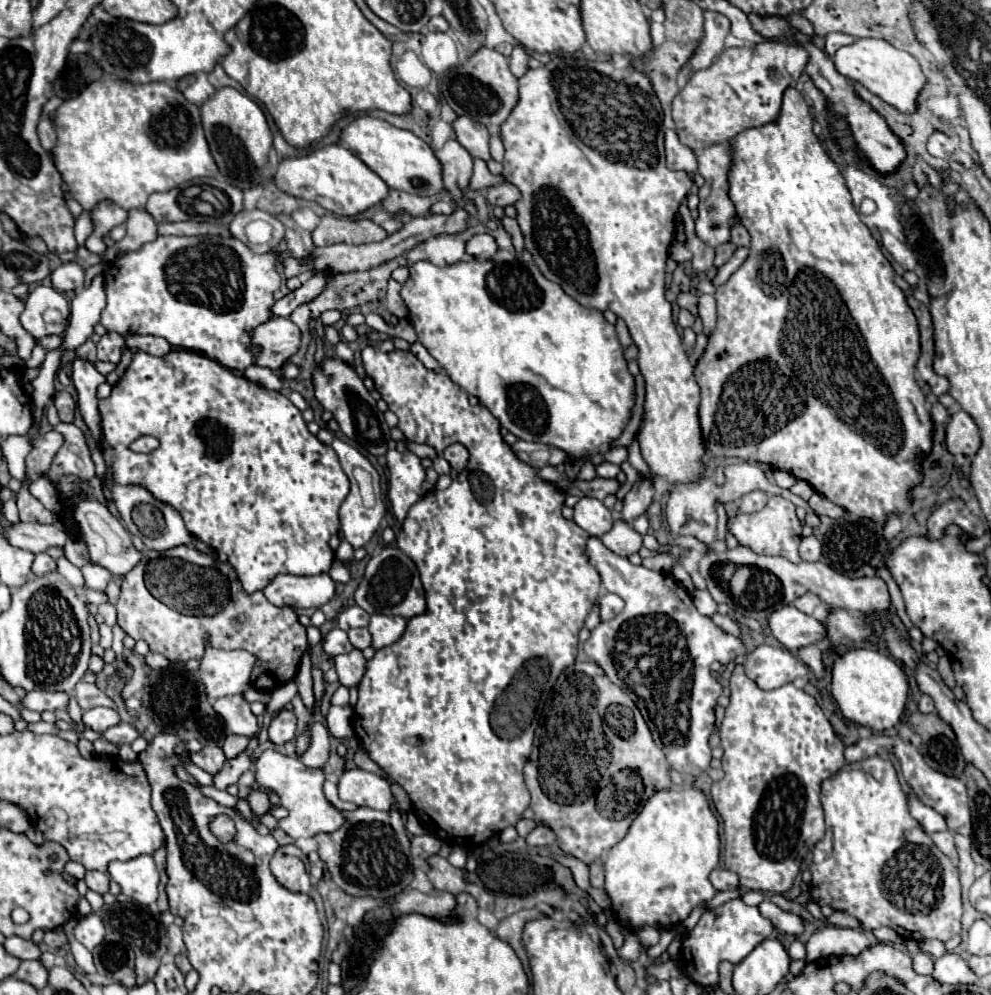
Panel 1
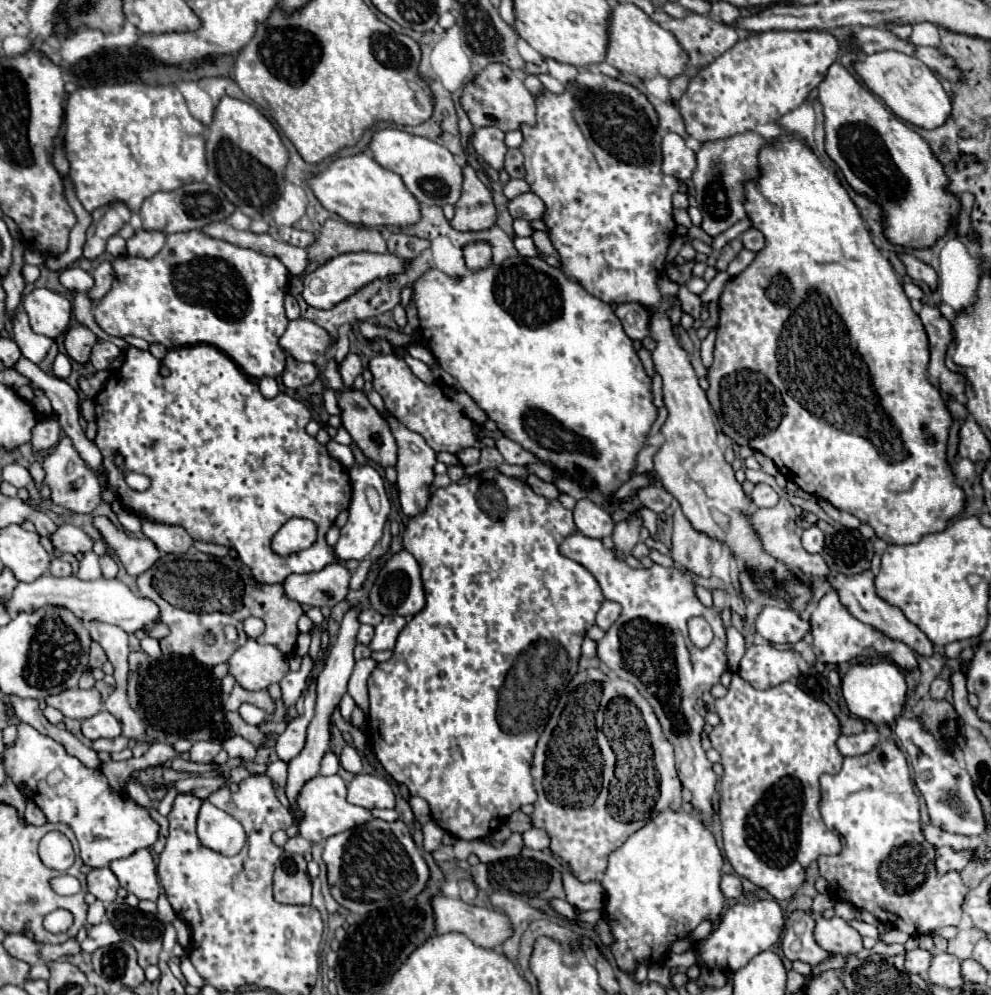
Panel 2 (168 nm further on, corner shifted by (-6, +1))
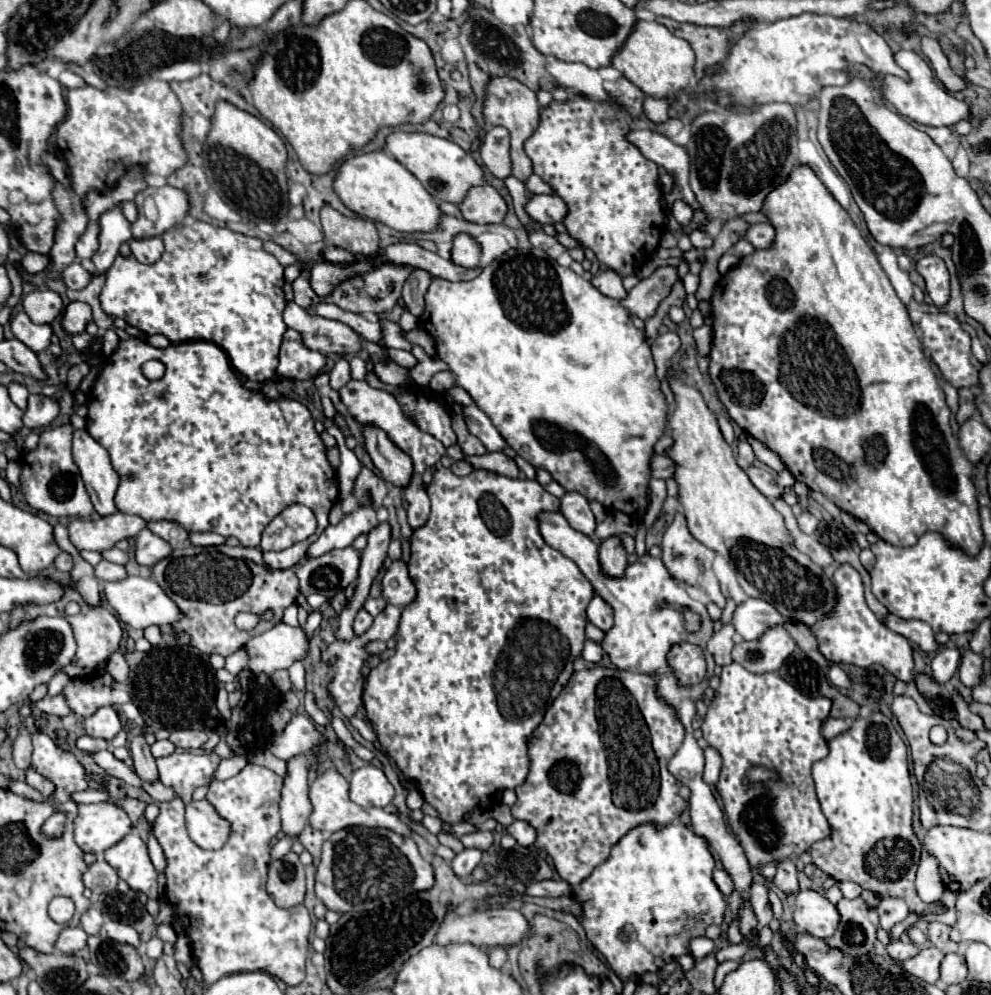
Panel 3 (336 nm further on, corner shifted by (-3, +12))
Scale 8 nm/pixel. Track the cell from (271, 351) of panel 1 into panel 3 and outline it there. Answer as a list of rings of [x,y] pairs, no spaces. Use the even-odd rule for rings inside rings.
[[[290,301],[284,309],[284,323],[286,327],[296,329],[302,335],[306,347],[316,349],[324,355],[358,355],[364,345],[362,337],[352,327],[340,321],[308,315],[308,311],[298,307],[294,301]]]

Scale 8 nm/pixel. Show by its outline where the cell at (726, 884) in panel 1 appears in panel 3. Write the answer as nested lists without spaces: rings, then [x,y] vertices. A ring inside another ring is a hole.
[[[714,869],[714,873],[712,873],[712,879],[714,879],[716,887],[720,889],[720,893],[722,893],[724,897],[728,897],[728,895],[734,891],[732,877],[730,877],[730,875],[728,875],[724,869]]]

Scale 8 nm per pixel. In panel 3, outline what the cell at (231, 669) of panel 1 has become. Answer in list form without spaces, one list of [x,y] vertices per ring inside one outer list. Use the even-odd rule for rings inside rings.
[[[286,623],[274,625],[270,631],[252,637],[246,643],[250,655],[252,673],[272,675],[278,669],[288,669],[294,661],[302,661],[308,655],[308,637],[302,627],[290,627]]]

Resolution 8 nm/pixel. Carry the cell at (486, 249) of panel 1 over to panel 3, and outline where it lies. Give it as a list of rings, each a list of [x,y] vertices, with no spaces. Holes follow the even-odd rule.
[[[460,233],[458,237],[454,237],[452,243],[452,261],[454,265],[462,265],[462,267],[478,267],[480,263],[480,245],[466,233]]]

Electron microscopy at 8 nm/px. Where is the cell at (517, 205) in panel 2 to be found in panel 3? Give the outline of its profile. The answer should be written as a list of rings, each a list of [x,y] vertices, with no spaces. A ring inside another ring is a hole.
[[[534,195],[526,205],[526,213],[542,225],[556,225],[562,223],[568,213],[568,207],[558,195]]]

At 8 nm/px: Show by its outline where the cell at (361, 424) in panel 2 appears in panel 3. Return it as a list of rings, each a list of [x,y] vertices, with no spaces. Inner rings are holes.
[[[364,427],[362,429],[366,439],[366,451],[370,453],[376,469],[382,473],[386,481],[390,481],[396,487],[410,485],[410,479],[414,475],[412,459],[400,451],[384,431],[376,427]]]

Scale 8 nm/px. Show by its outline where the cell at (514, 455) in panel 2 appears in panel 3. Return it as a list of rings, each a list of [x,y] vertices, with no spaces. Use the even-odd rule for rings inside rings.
[[[466,405],[466,407],[462,407],[462,411],[464,411],[464,421],[466,421],[470,433],[476,435],[486,445],[488,451],[502,451],[506,447],[506,441],[502,439],[502,435],[492,425],[492,421],[488,419],[486,413],[482,413],[476,405]]]

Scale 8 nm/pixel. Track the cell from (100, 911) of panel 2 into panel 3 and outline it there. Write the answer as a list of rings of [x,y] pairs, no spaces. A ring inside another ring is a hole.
[[[88,909],[84,915],[82,915],[82,921],[80,921],[80,927],[88,933],[88,935],[96,935],[102,927],[102,913],[98,909]]]

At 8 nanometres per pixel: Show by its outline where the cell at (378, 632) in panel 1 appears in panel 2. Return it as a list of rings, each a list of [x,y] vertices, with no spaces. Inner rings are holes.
[[[383,616],[383,620],[375,626],[375,636],[371,642],[371,650],[393,650],[399,632],[405,626],[403,616]]]

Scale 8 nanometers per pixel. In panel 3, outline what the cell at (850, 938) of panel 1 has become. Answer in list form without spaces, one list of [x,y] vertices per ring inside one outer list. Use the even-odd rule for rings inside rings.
[[[806,889],[796,895],[794,923],[806,933],[820,939],[828,939],[836,931],[838,921],[840,921],[838,909],[818,891]]]

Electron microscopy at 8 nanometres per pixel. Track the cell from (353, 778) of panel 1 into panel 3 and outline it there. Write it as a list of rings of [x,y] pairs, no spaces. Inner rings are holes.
[[[364,765],[350,777],[350,799],[362,807],[386,807],[394,799],[394,787],[382,769]]]

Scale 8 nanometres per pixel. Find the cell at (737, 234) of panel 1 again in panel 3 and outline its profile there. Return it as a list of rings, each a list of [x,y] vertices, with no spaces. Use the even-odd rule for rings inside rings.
[[[758,223],[758,225],[750,225],[746,239],[756,247],[756,249],[768,249],[774,241],[774,227],[770,223]]]

